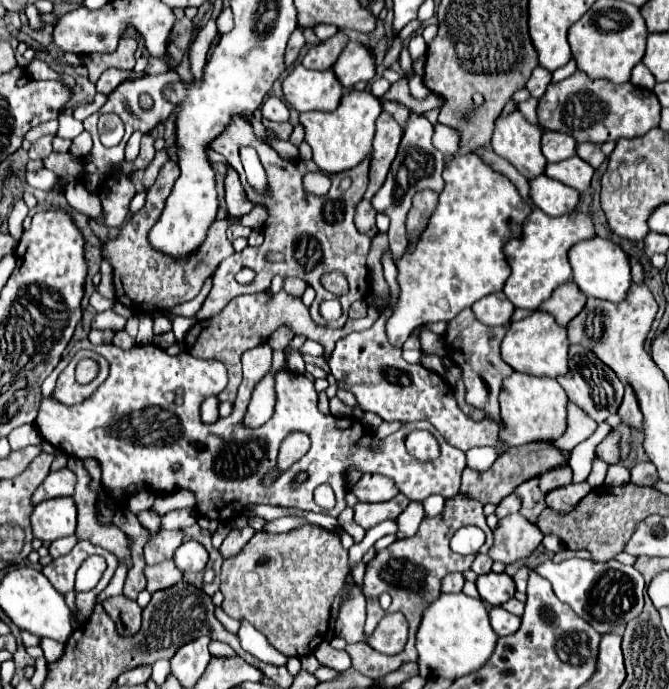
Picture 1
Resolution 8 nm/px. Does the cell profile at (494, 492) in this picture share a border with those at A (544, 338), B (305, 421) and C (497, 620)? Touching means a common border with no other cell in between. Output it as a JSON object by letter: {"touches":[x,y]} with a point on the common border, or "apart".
{"A":"apart","B":{"touches":[461,479]},"C":"apart"}

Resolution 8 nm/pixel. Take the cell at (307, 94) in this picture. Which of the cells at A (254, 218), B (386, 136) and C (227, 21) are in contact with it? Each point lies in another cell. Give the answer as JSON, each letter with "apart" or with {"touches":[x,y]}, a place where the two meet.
{"A":"apart","B":"apart","C":"apart"}

